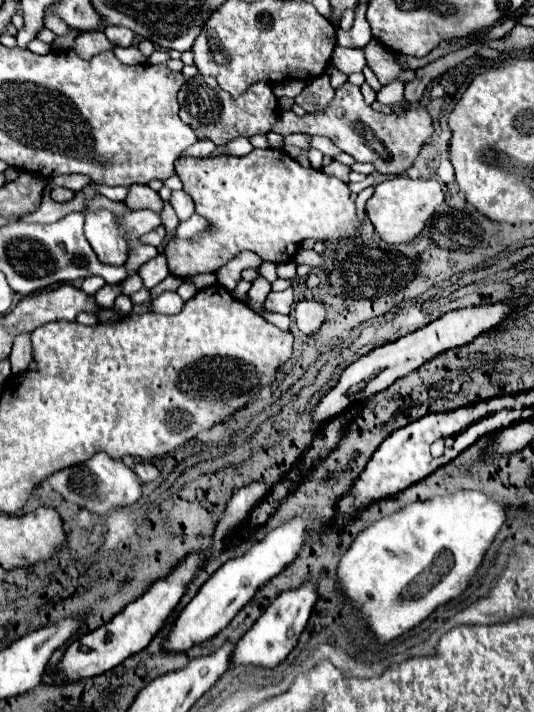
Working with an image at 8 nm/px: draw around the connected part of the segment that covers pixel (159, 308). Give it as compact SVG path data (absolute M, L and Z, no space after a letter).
M167 291L153 301L153 311L161 314L177 314L183 308L183 300L177 292Z

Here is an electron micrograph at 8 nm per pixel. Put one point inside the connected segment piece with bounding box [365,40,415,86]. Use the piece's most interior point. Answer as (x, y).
(380, 60)

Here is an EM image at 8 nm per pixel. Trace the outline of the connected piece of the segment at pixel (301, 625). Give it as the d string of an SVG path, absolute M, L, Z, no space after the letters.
M305 580L299 588L293 588L289 592L281 592L273 604L265 608L265 612L257 618L257 622L251 626L249 632L237 642L237 652L233 652L233 664L255 664L265 668L275 668L285 656L293 650L297 644L301 632L307 626L307 620L313 612L313 606L317 602L317 582Z

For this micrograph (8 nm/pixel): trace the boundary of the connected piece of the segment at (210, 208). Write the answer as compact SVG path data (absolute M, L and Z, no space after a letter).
M267 148L267 150L253 150L251 154L243 156L243 158L235 158L235 156L211 156L211 158L179 158L175 162L175 172L181 176L183 180L183 190L193 198L195 202L195 212L201 214L207 222L209 222L209 228L203 230L197 238L189 238L189 240L181 240L177 236L173 236L169 242L167 242L167 248L165 248L165 256L167 256L167 262L169 262L169 272L179 276L179 278L185 278L185 276L193 276L193 274L203 274L203 272L217 272L227 260L231 260L233 256L237 256L239 252L243 250L251 250L255 252L261 260L267 260L267 262L275 262L275 264L281 264L281 262L291 262L295 252L299 250L299 244L305 240L305 238L315 238L315 240L339 240L339 238L347 238L349 234L355 232L355 202L351 200L351 192L347 188L345 182L341 182L339 178L333 178L333 176L327 176L323 174L321 170L315 170L315 168L303 168L299 162L295 162L291 156L287 156L287 152L283 150L275 150L275 148Z

